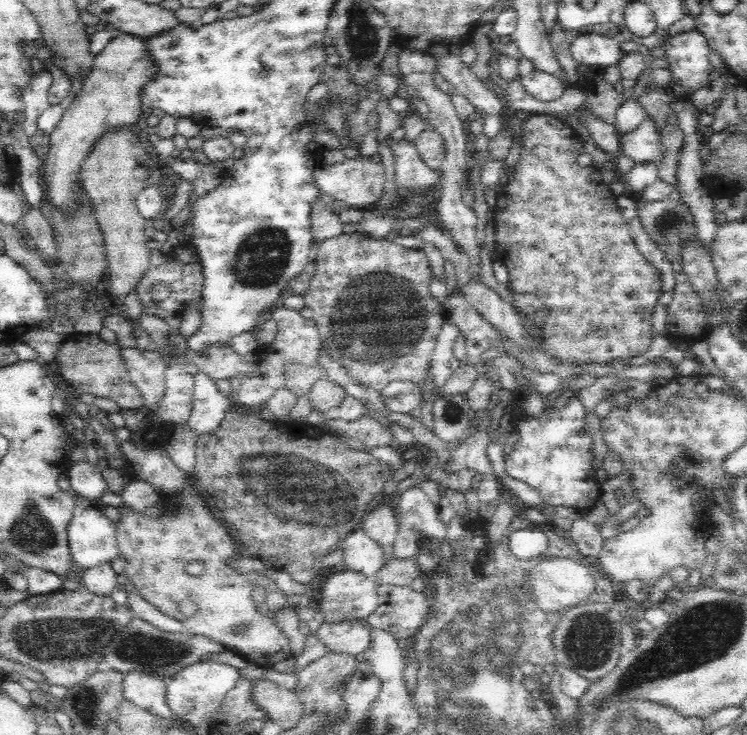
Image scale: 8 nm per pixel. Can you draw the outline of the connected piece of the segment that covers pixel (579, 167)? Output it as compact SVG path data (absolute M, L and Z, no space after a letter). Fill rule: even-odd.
M533 114L526 120L524 130L520 132L520 135L522 135L520 139L523 142L523 150L518 164L516 164L509 177L509 181L502 187L502 193L497 196L492 220L496 234L495 256L507 268L509 274L507 284L512 293L512 299L514 299L516 312L520 314L520 318L528 318L541 328L541 336L538 336L537 340L546 347L548 355L558 357L562 363L574 363L574 365L600 363L600 365L608 365L614 359L622 359L622 361L628 362L629 358L637 354L644 355L646 350L650 348L653 337L651 331L652 313L662 296L662 279L659 270L655 269L652 263L648 262L642 256L642 253L636 249L636 244L628 231L628 224L618 210L616 197L610 193L609 185L605 183L599 169L592 167L584 159L582 142L575 130L563 124L561 119L556 118L556 116ZM598 274L606 274L606 278L600 280L600 278L596 278Z

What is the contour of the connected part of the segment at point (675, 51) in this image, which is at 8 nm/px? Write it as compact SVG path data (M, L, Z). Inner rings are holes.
M696 28L670 38L665 46L665 51L664 62L668 65L667 69L674 75L672 82L678 83L681 87L689 87L694 92L710 84L709 75L713 72L713 67L709 62L711 49L701 30Z

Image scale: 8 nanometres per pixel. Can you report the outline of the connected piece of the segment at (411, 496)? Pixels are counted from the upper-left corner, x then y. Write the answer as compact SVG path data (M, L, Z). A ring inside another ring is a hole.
M414 486L394 500L398 518L398 533L394 544L394 557L407 560L417 555L416 534L448 540L448 526L439 518L438 506L434 505L420 486Z

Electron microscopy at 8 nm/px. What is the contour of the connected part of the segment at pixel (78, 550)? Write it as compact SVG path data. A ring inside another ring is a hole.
M85 505L74 514L67 529L73 565L80 570L110 563L119 556L115 523L101 510Z

